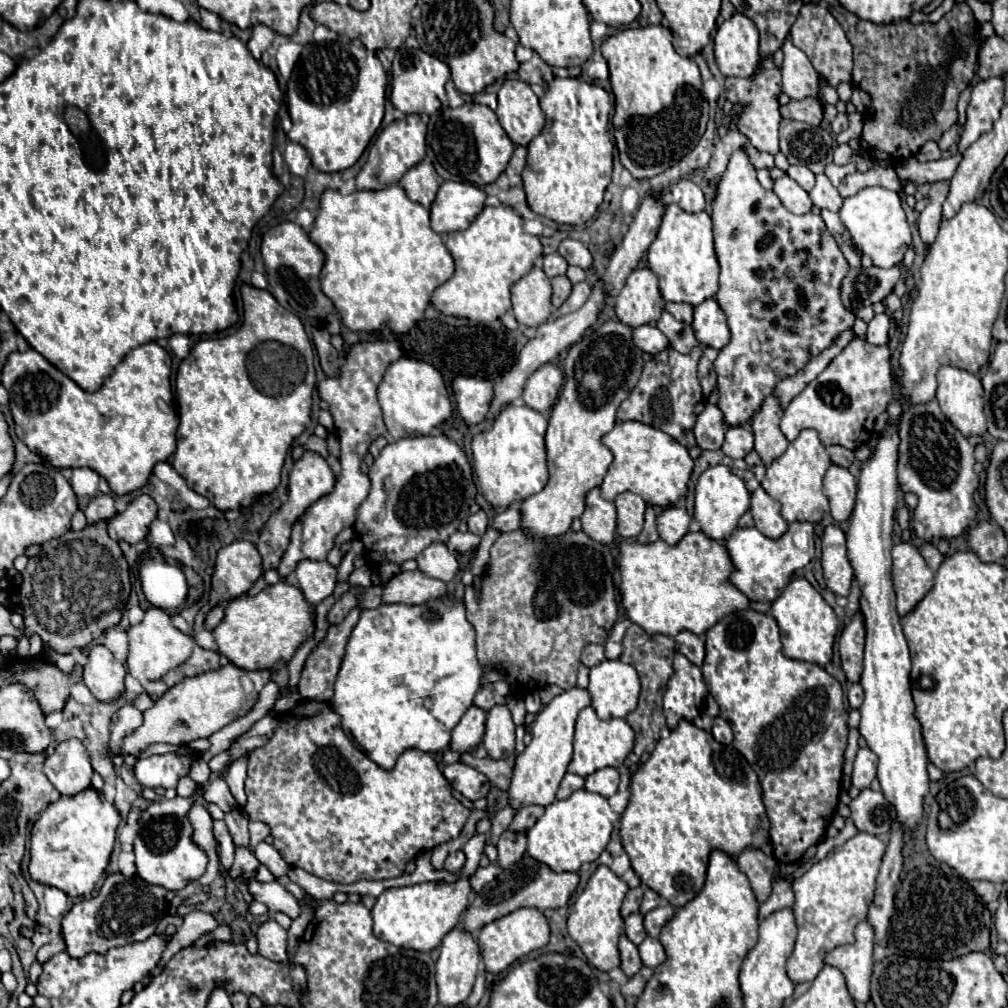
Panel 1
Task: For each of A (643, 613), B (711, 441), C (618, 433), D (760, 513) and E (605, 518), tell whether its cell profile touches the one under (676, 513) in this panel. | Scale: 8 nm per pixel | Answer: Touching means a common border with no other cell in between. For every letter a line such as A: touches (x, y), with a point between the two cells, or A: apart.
A: touches (675, 543)
B: apart
C: touches (668, 506)
D: apart
E: apart

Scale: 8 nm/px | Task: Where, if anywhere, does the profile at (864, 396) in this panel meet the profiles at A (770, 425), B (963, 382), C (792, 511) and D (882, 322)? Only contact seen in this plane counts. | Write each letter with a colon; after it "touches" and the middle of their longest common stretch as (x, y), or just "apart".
A: touches (780, 427)
B: apart
C: touches (812, 429)
D: touches (872, 344)

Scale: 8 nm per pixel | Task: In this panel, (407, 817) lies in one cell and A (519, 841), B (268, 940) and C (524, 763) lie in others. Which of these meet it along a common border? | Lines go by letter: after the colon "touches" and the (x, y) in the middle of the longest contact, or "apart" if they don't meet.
A: apart
B: apart
C: apart

